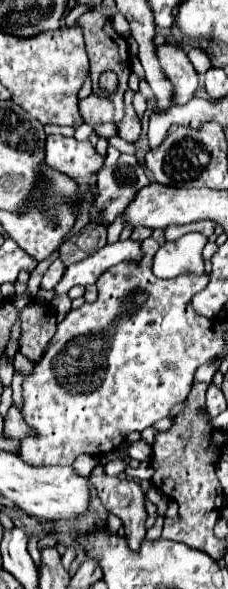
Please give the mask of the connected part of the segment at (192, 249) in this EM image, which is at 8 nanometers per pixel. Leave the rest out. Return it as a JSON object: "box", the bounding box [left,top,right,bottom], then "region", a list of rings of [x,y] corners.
{"box":[153,232,207,280],"region":[[[189,232],[173,242],[163,242],[153,260],[153,274],[163,280],[175,278],[183,272],[203,274],[201,252],[205,244],[207,238],[199,232]]]}

